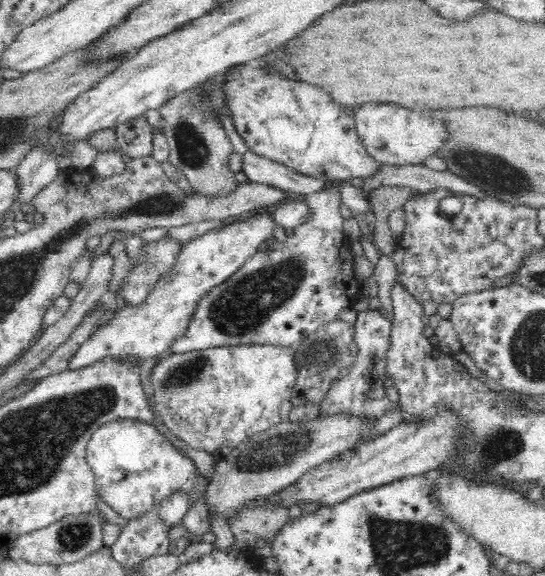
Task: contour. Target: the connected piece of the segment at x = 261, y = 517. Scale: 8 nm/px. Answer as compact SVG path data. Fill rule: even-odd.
M269 507L244 510L239 518L229 523L235 543L240 550L250 553L258 538L264 538L266 544L274 546L276 536L290 522L289 510Z

